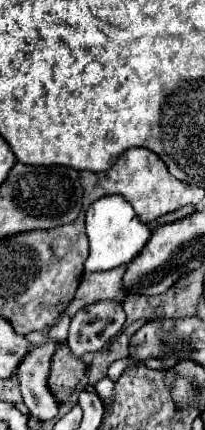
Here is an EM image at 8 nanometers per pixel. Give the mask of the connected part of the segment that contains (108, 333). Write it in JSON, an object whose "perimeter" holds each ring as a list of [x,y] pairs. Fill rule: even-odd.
{"perimeter":[[[101,301],[81,308],[71,319],[67,345],[75,357],[99,351],[121,329],[125,311],[115,301]]]}

